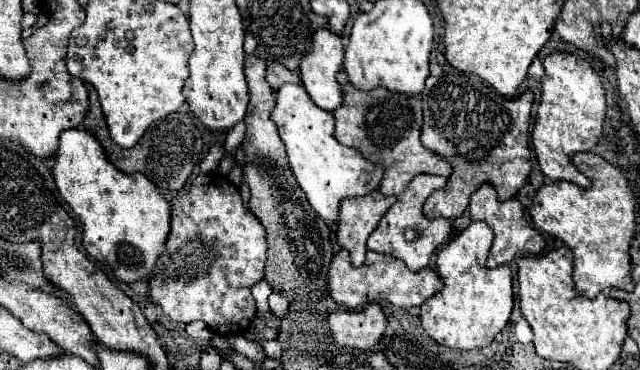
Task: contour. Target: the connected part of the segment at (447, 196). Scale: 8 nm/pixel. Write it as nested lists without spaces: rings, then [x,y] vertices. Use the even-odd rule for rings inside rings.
[[[444,73],[440,77],[428,77],[426,89],[422,93],[422,109],[424,109],[424,125],[420,141],[424,147],[428,147],[432,153],[440,155],[452,165],[452,175],[448,177],[448,183],[444,189],[434,191],[430,199],[424,203],[424,215],[428,219],[456,219],[460,217],[466,207],[470,195],[484,183],[490,183],[500,201],[512,199],[514,193],[524,185],[528,173],[530,173],[530,115],[532,115],[532,103],[534,93],[526,91],[516,99],[506,99],[496,93],[490,85],[484,85],[480,77],[468,75],[468,73]]]

